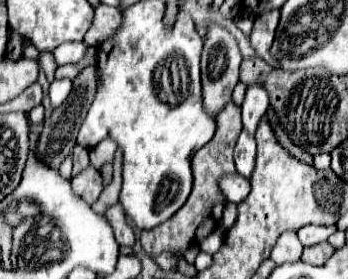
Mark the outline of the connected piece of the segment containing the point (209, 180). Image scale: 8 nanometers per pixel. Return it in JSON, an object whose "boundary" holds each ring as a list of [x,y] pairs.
{"boundary":[[[228,103],[220,113],[218,113],[218,129],[216,135],[212,137],[210,143],[206,143],[202,149],[198,149],[198,153],[194,153],[192,157],[192,171],[194,171],[194,189],[186,201],[186,205],[174,215],[170,217],[166,223],[158,225],[152,231],[142,231],[142,247],[144,251],[154,257],[160,255],[164,251],[174,251],[174,253],[182,253],[184,249],[188,249],[192,243],[198,243],[200,239],[204,239],[206,235],[210,235],[214,231],[214,227],[220,223],[222,219],[222,211],[226,207],[226,199],[220,195],[218,191],[218,181],[220,177],[228,175],[228,173],[236,173],[236,165],[234,165],[234,145],[236,139],[242,131],[242,119],[240,119],[240,107],[236,103]]]}

